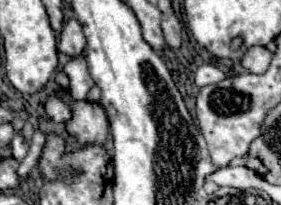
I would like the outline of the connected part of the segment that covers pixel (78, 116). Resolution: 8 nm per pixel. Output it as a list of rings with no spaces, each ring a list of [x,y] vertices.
[[[59,93],[59,97],[69,101],[73,111],[73,117],[67,123],[67,131],[71,135],[77,135],[81,143],[103,145],[109,133],[109,123],[103,107],[99,103],[89,103],[89,101],[71,101],[67,93]]]

